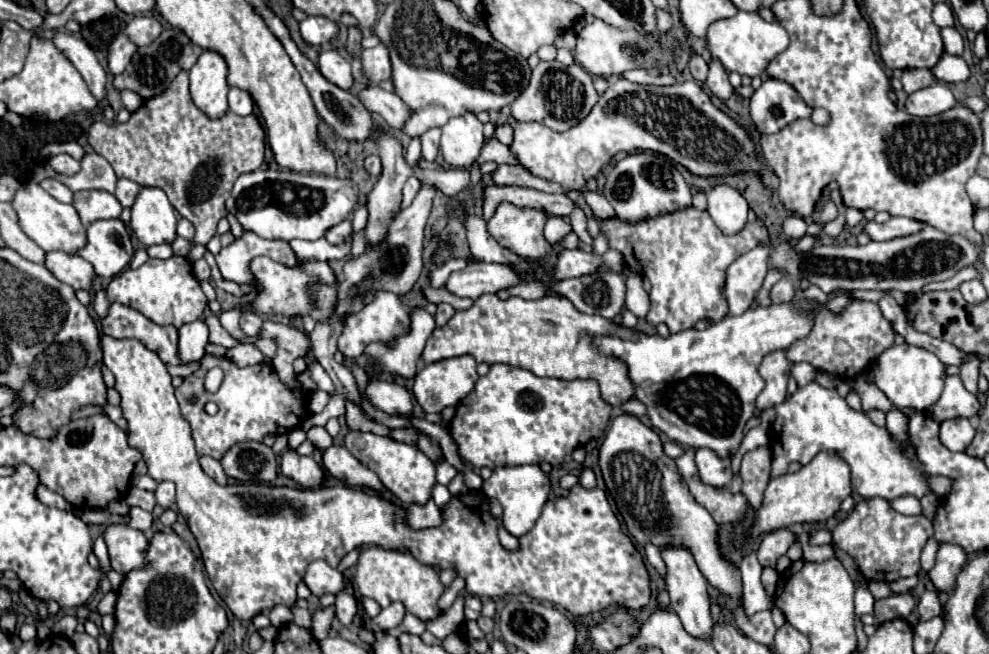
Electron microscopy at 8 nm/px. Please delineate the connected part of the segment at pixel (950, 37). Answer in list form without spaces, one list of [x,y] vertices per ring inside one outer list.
[[[944,27],[944,29],[942,29],[942,37],[944,37],[944,43],[946,43],[946,51],[948,51],[948,53],[958,53],[958,55],[962,55],[964,43],[962,43],[962,35],[960,35],[956,29]]]

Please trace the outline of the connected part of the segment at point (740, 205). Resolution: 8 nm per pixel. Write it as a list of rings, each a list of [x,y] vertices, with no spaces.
[[[728,185],[708,191],[708,215],[724,235],[736,235],[748,223],[746,199]]]

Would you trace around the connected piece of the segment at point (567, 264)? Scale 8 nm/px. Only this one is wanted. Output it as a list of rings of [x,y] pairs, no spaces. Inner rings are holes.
[[[564,249],[554,265],[554,275],[558,279],[568,279],[568,277],[584,277],[588,273],[596,273],[604,265],[602,255],[594,253],[584,253],[580,249]]]

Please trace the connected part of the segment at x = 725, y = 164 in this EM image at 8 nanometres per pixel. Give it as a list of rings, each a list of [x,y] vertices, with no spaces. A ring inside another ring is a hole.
[[[620,77],[600,97],[590,115],[564,133],[554,133],[542,123],[516,121],[512,127],[512,151],[518,155],[524,169],[532,175],[552,179],[566,189],[582,189],[586,181],[596,177],[620,151],[662,153],[684,165],[696,177],[754,173],[770,191],[776,191],[780,185],[776,173],[758,161],[756,143],[748,131],[724,111],[714,107],[696,81],[656,87],[630,83]]]

